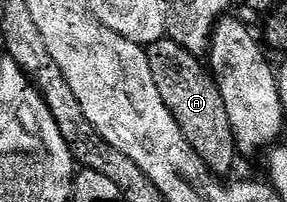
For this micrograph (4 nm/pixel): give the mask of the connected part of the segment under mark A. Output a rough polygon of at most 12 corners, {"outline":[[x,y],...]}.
{"outline":[[168,36],[151,76],[191,148],[218,176],[239,151],[210,67]]}

